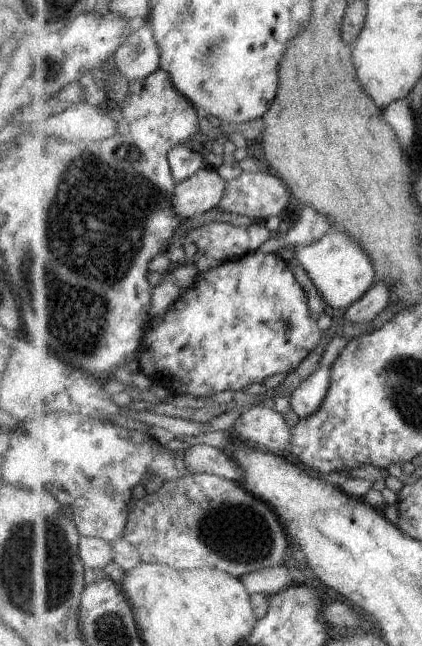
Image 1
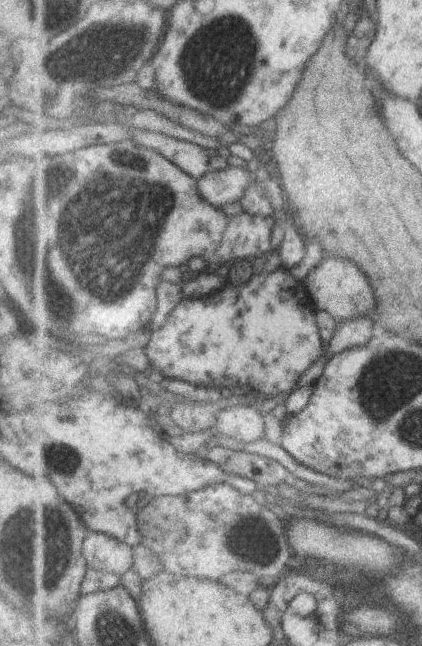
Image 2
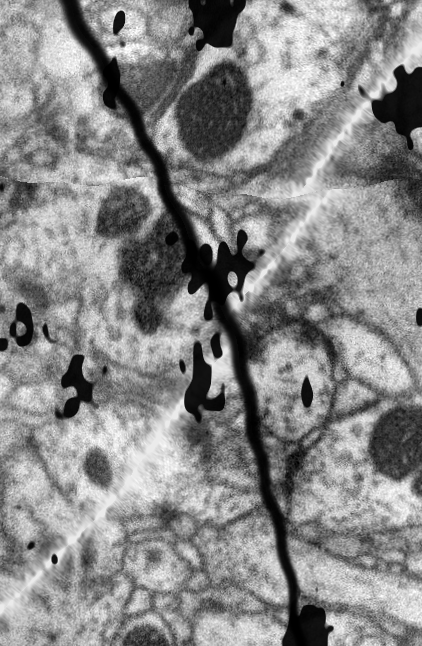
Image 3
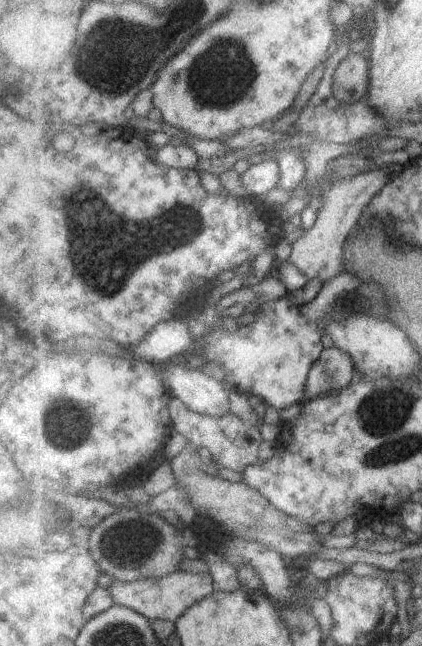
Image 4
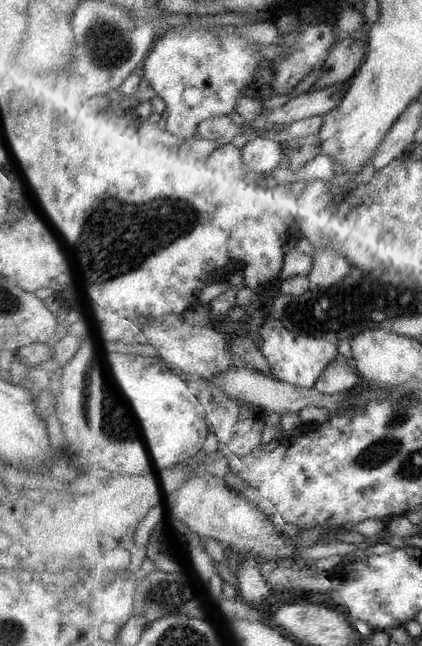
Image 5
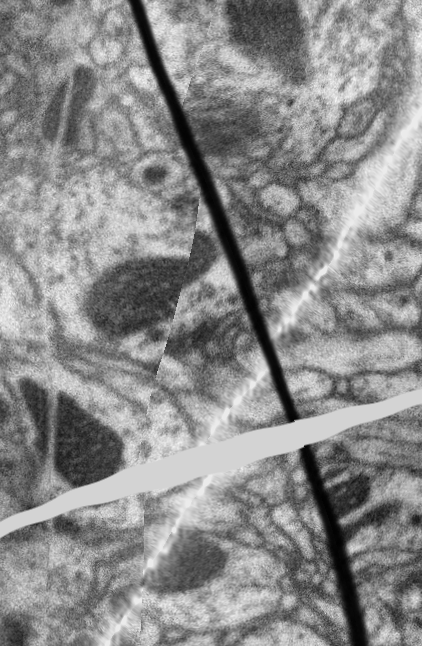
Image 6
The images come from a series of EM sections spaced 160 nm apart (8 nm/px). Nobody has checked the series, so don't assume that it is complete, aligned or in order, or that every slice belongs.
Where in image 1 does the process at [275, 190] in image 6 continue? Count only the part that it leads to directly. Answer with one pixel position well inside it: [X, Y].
[203, 193]

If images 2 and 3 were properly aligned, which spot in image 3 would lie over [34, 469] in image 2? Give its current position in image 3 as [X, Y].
[71, 493]

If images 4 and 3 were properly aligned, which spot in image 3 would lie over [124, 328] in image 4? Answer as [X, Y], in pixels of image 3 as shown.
[156, 362]

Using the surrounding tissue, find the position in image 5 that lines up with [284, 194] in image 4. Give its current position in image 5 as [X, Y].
[277, 175]

